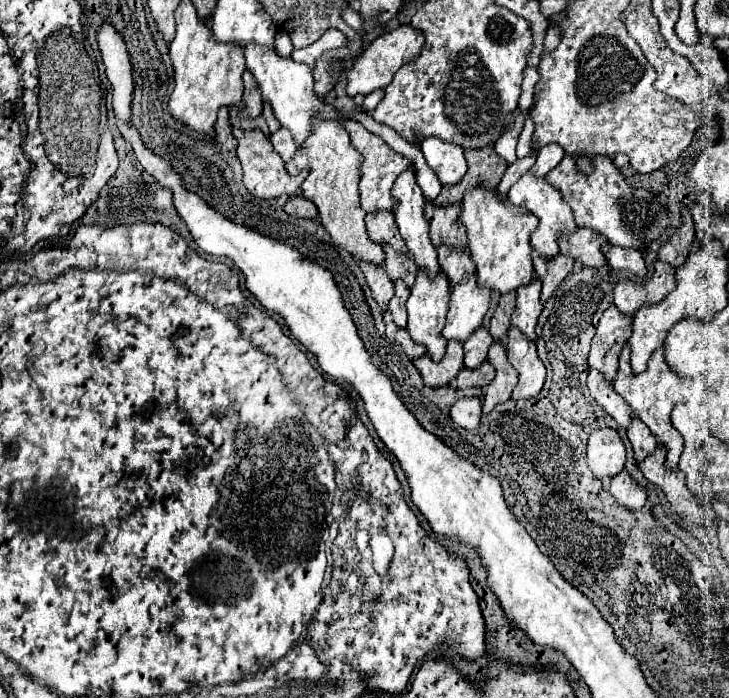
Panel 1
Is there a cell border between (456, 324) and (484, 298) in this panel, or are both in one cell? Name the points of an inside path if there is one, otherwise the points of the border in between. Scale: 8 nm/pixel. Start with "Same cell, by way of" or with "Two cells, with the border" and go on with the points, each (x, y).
Same cell, by way of (464, 309)

